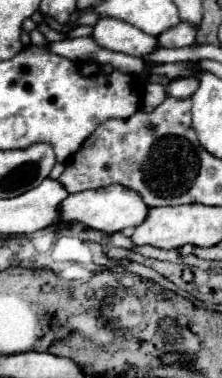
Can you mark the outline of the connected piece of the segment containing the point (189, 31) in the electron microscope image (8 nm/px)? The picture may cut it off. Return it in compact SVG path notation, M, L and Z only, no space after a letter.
M180 21L178 25L174 25L174 29L168 29L166 33L158 35L158 41L162 47L188 47L196 41L196 33L198 33L196 25Z

